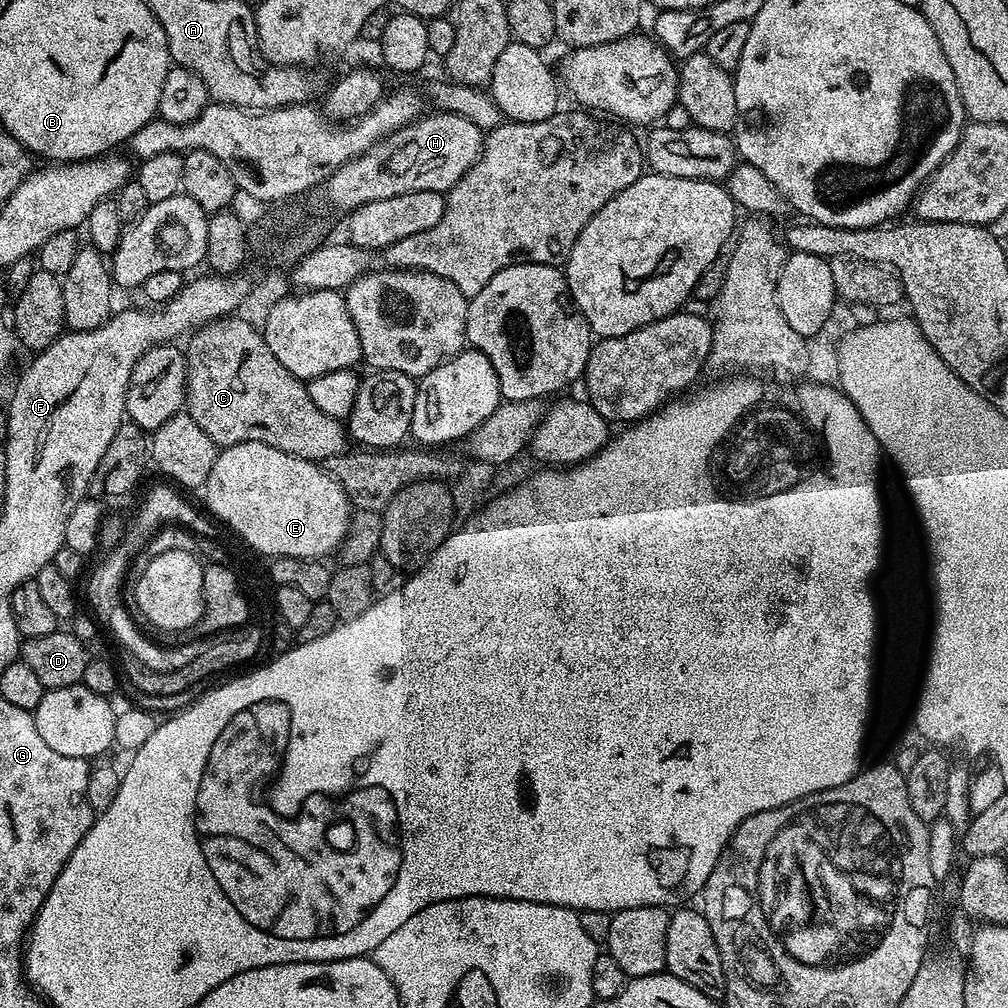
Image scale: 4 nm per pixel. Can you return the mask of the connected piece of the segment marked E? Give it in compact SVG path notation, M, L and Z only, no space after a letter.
M242 442L217 451L216 461L203 486L202 495L208 508L224 524L236 531L239 539L245 537L256 544L269 558L289 556L303 560L323 561L331 552L341 551L348 527L352 525L354 509L342 486L315 460L303 460L294 454L274 450L262 442Z

